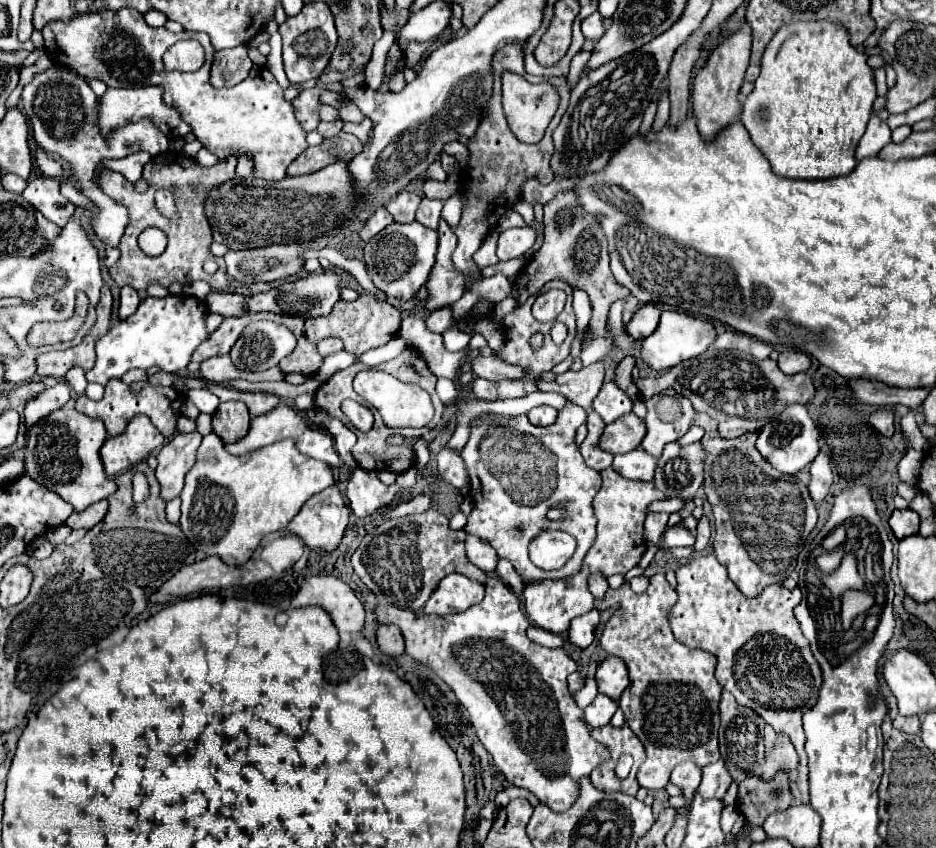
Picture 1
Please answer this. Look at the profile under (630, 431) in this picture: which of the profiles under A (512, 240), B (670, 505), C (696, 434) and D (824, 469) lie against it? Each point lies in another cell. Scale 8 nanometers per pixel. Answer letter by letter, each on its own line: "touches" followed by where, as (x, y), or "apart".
A: apart
B: apart
C: apart
D: apart

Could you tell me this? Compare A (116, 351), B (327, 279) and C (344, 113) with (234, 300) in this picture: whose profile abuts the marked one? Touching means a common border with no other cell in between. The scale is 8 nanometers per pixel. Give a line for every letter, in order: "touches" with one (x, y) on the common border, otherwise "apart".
A: touches (206, 306)
B: touches (243, 303)
C: apart

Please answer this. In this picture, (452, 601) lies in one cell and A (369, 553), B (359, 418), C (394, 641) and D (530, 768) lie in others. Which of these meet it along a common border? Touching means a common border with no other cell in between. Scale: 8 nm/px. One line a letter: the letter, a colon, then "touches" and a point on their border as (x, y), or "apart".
A: touches (448, 575)
B: apart
C: apart
D: touches (458, 611)

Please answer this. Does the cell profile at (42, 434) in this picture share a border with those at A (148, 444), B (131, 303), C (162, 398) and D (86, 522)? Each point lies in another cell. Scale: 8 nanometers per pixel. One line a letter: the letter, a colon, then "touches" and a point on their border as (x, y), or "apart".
A: touches (102, 461)
B: apart
C: touches (93, 417)
D: touches (91, 504)

